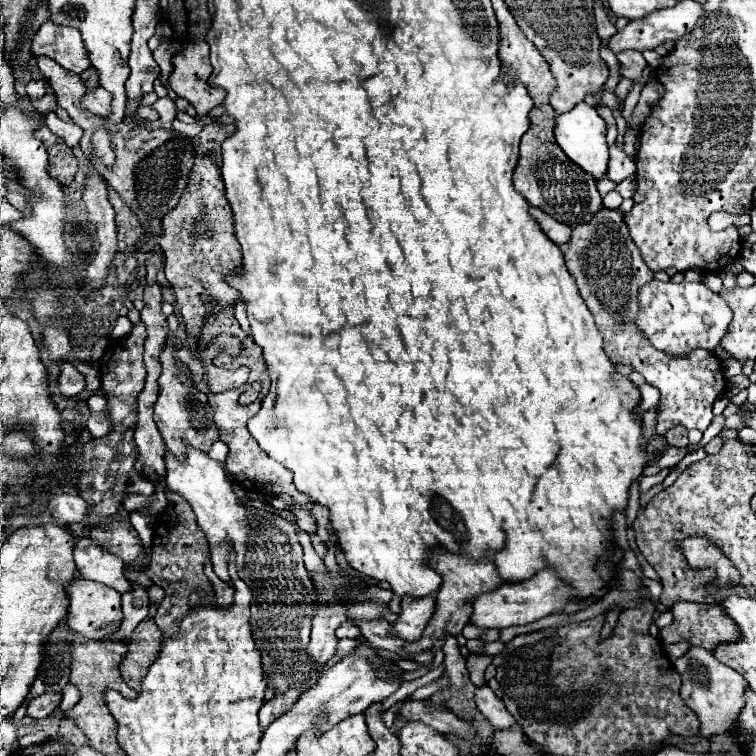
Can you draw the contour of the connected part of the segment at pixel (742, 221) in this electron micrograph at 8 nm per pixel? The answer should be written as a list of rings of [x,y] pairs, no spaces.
[[[714,212],[708,219],[709,227],[712,231],[720,231],[729,226],[741,227],[750,224],[751,217],[749,214],[732,215],[724,212]]]

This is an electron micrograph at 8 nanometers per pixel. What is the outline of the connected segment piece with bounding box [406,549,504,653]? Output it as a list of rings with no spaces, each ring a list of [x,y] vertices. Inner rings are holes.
[[[432,551],[430,553],[430,567],[436,569],[444,583],[442,587],[438,589],[438,599],[436,599],[436,613],[432,617],[432,621],[428,623],[428,629],[424,629],[424,635],[420,641],[412,641],[406,645],[406,651],[408,653],[420,653],[420,651],[426,651],[426,649],[432,649],[438,641],[444,639],[444,635],[458,635],[462,631],[462,627],[468,623],[468,617],[472,613],[472,609],[468,607],[466,599],[470,595],[478,595],[478,593],[488,593],[496,587],[500,587],[504,581],[498,577],[496,573],[496,567],[492,561],[484,561],[484,563],[472,563],[472,561],[466,561],[464,557],[460,555],[454,555],[454,553],[444,553],[444,551]]]

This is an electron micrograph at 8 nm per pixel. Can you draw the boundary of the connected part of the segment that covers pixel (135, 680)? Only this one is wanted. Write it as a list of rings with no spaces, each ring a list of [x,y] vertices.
[[[144,619],[130,635],[128,653],[120,665],[122,677],[134,691],[140,693],[140,681],[144,673],[148,673],[152,661],[156,661],[156,653],[160,653],[162,633],[152,619]]]

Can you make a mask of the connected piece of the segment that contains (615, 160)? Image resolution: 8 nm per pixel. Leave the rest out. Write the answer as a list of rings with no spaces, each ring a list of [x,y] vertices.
[[[616,143],[610,147],[610,165],[608,165],[608,179],[612,179],[614,183],[620,183],[626,177],[634,177],[636,173],[636,163],[634,157],[626,155],[622,147],[618,147]]]

